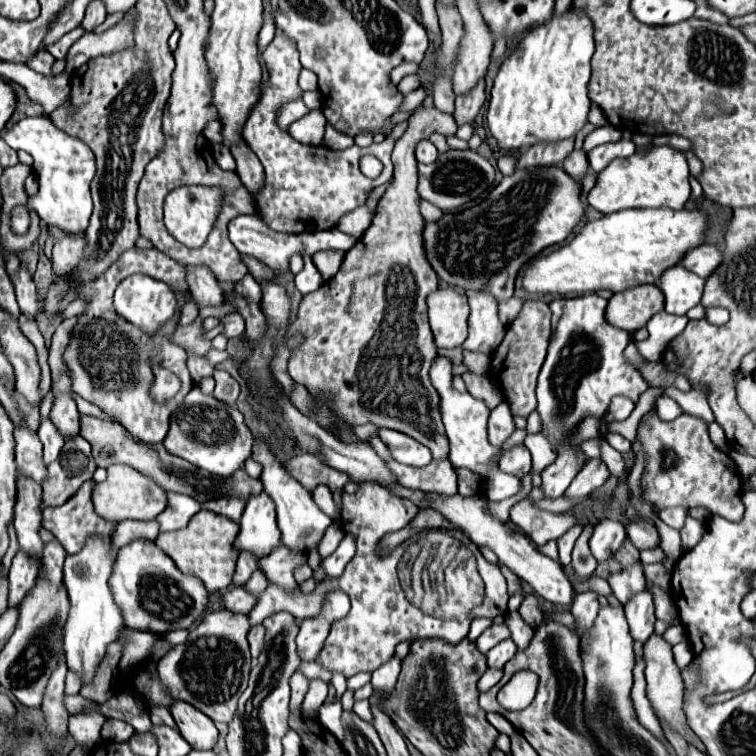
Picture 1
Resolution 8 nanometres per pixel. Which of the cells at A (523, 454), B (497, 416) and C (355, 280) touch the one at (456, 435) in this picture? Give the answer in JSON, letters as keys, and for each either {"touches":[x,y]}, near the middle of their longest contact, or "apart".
{"A":{"touches":[507,474]},"B":{"touches":[487,432]},"C":{"touches":[439,405]}}

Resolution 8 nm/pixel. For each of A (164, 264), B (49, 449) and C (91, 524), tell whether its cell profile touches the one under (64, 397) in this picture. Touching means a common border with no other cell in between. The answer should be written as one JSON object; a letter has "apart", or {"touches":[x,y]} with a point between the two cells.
{"A":{"touches":[63,358]},"B":{"touches":[57,430]},"C":"apart"}

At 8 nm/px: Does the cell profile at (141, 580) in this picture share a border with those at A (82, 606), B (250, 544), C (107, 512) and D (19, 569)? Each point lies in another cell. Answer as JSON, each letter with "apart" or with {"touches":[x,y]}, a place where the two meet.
{"A":{"touches":[112,593]},"B":"apart","C":"apart","D":"apart"}

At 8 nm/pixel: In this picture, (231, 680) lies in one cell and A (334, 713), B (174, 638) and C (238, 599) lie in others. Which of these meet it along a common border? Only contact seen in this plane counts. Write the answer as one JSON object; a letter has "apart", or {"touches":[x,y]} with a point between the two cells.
{"A":"apart","B":{"touches":[182,643]},"C":{"touches":[234,610]}}

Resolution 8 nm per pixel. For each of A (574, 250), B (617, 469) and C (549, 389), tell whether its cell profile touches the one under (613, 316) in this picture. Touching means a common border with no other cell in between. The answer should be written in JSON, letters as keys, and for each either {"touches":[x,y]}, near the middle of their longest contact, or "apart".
{"A":{"touches":[635,286]},"B":"apart","C":{"touches":[612,324]}}

